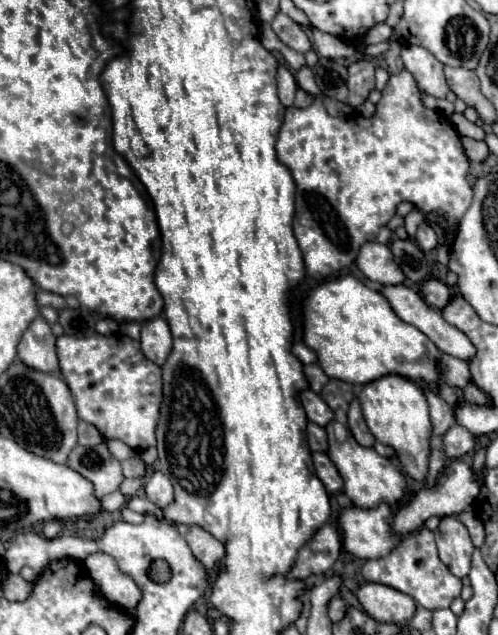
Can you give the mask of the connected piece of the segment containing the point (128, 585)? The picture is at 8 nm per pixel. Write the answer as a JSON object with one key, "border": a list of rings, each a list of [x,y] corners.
{"border":[[[91,554],[85,560],[85,568],[91,576],[91,580],[97,584],[99,594],[109,600],[111,604],[129,610],[135,608],[141,600],[141,592],[137,584],[119,572],[115,560],[107,554]]]}

